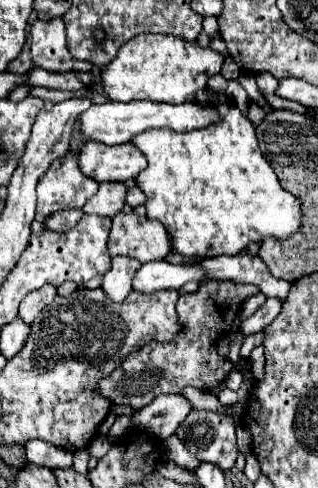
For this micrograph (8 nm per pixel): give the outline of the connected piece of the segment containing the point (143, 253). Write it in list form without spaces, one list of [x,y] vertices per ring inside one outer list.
[[[118,212],[112,218],[108,238],[108,252],[112,258],[124,254],[144,264],[162,260],[170,252],[170,246],[170,236],[158,220],[142,218],[134,212]]]

